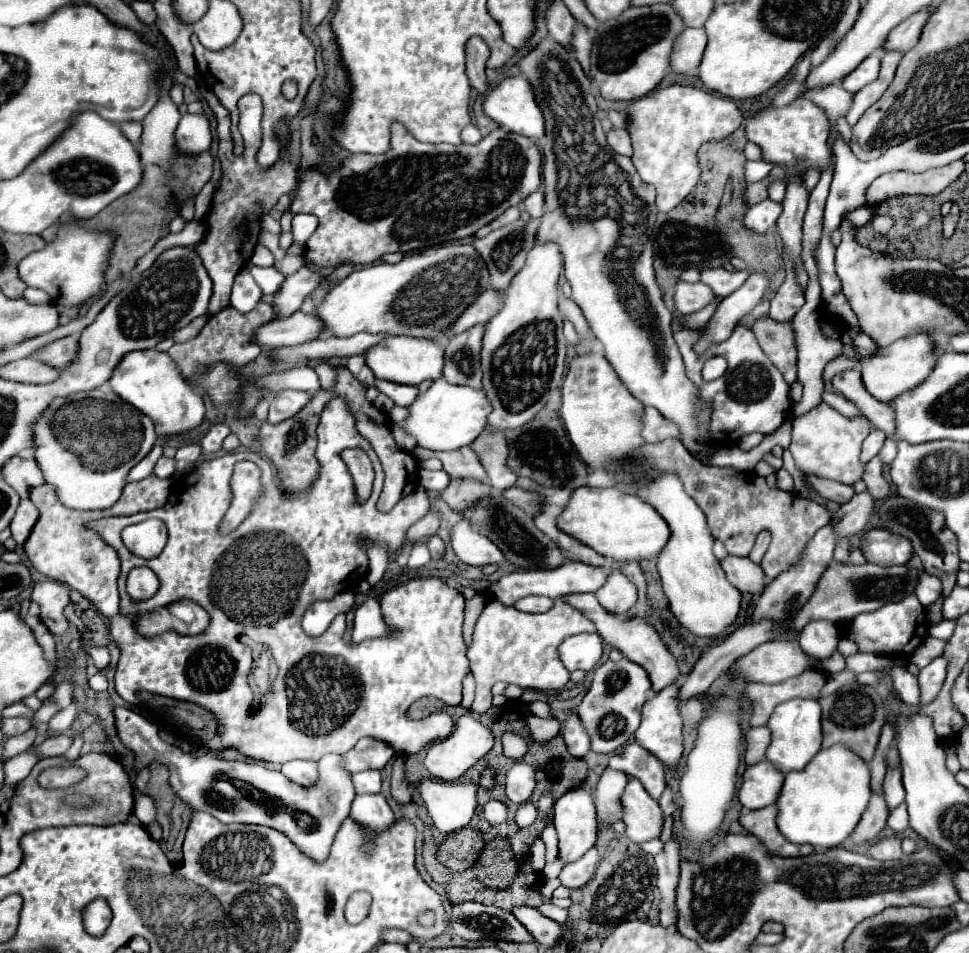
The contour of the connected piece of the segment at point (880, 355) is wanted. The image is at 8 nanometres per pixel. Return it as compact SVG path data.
M911 333L895 343L891 343L885 349L879 349L875 355L863 359L863 385L865 389L879 401L893 401L901 393L915 389L929 377L929 373L935 367L937 359L937 349L927 333Z

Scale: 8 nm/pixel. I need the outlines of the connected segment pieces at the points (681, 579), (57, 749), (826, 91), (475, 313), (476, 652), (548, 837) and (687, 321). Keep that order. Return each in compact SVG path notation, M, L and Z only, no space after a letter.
M667 471L661 473L659 477L655 477L653 481L649 479L639 491L637 495L647 501L649 505L655 507L655 511L667 521L671 537L665 543L665 547L661 549L661 553L657 555L657 571L661 575L661 583L663 583L663 591L669 599L669 607L673 611L673 615L679 619L679 623L683 627L687 627L691 633L699 635L699 637L719 637L725 633L725 629L737 619L739 615L739 607L741 607L741 593L727 581L717 557L713 555L713 535L709 531L707 525L707 517L701 511L701 507L685 493L683 483L679 479L677 473Z
M59 735L59 737L45 739L41 745L35 747L35 751L43 759L43 757L49 757L49 755L63 755L69 747L71 747L71 741L65 735Z
M827 85L827 87L817 87L817 89L809 89L809 91L801 91L799 97L815 101L819 107L825 109L825 113L827 113L827 117L831 121L831 139L829 139L829 145L831 145L833 137L837 135L835 119L849 111L849 101L853 101L853 93L843 91L841 85Z
M493 289L481 293L481 295L469 305L469 309L465 309L465 311L455 319L455 323L445 331L445 335L447 335L447 337L455 337L455 335L463 333L465 329L471 329L473 325L487 323L487 321L501 309L501 305L497 305L497 303L501 303L499 299L501 299L501 297L497 297L497 293L493 293Z
M489 599L475 625L473 643L467 649L471 673L477 681L477 695L471 709L485 713L491 707L491 687L497 681L513 683L521 689L561 691L569 683L569 671L559 659L559 645L567 637L585 631L595 631L593 621L563 599L557 599L545 613L523 613L503 605L499 599Z
M549 825L545 827L545 831L541 833L541 839L545 841L545 847L547 847L547 863L551 863L557 855L559 855L559 849L557 849L557 833L555 833L555 827Z
M715 297L715 303L713 303L713 305L709 303L709 307L701 309L701 311L697 311L697 313L683 315L683 327L691 327L691 329L699 329L699 327L703 327L703 325L713 317L713 313L717 311L717 305L719 305L721 299L723 299L723 297Z

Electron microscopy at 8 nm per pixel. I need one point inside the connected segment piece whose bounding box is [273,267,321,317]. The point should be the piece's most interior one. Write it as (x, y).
(297, 286)

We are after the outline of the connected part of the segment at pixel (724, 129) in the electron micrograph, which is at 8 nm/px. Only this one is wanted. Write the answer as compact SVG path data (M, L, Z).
M671 85L653 91L633 101L627 115L627 131L633 143L633 165L639 177L657 189L657 209L663 213L679 205L697 185L701 173L697 149L703 143L729 137L743 123L743 115L731 99L687 85Z

